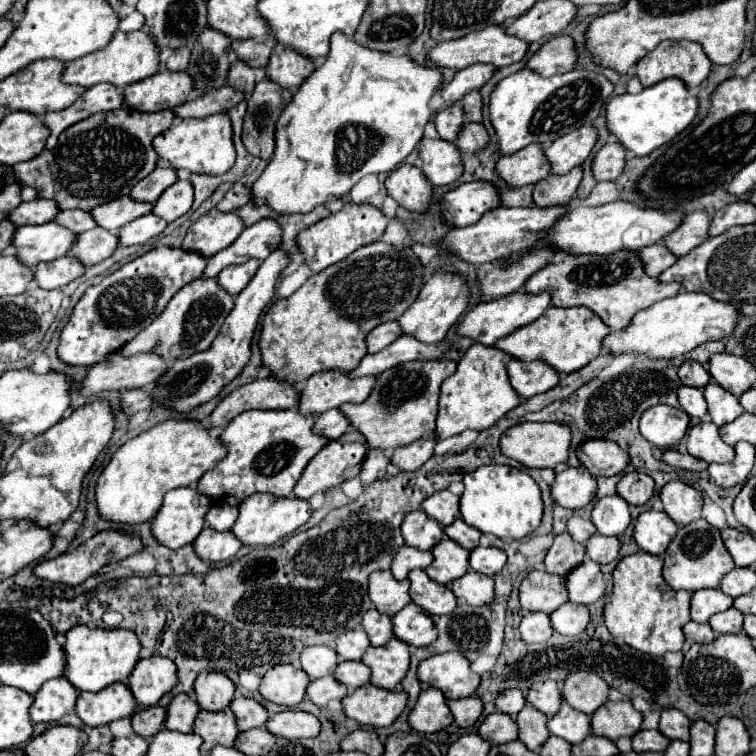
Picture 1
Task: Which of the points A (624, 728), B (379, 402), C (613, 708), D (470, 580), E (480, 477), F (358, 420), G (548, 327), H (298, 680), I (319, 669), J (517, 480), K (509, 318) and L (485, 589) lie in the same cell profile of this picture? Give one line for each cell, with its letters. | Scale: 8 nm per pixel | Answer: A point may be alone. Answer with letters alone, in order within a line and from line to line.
A C
B F
D L
E J
G
H
I
K

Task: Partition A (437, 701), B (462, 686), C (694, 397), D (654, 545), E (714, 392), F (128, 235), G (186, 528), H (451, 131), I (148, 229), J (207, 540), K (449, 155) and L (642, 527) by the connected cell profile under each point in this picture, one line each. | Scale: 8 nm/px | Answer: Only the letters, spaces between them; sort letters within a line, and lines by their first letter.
A
B
C
D L
E
F I
G
H
J
K

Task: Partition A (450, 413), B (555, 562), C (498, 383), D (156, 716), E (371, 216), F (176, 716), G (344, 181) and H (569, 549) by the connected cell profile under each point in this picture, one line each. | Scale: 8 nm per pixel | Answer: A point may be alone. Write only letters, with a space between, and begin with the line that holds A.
A C
B H
D
E
F
G

